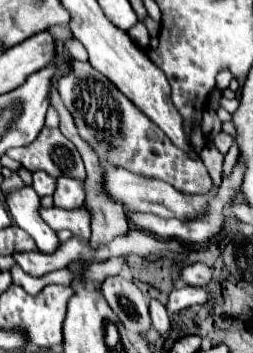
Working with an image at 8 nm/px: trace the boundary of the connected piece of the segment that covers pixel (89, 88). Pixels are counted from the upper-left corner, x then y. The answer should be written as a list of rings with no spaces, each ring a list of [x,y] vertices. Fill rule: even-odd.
[[[74,60],[72,72],[58,78],[58,92],[74,116],[80,136],[96,148],[104,168],[118,166],[148,178],[160,178],[186,194],[210,192],[212,178],[202,160],[192,160],[192,156],[184,156],[184,152],[174,148],[168,136],[164,136],[164,132],[160,132],[128,98],[124,98],[106,76],[100,76],[100,72],[90,68],[88,62]],[[174,150],[178,150],[178,156]]]

